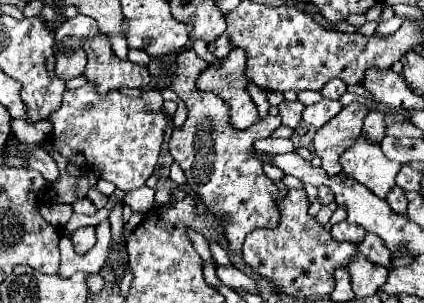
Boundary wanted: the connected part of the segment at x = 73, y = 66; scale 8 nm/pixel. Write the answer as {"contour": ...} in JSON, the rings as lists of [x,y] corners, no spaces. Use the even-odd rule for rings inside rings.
{"contour":[[[82,47],[64,49],[60,55],[56,53],[56,75],[60,75],[62,79],[72,79],[84,73],[84,67],[86,67],[86,53],[82,51]]]}

